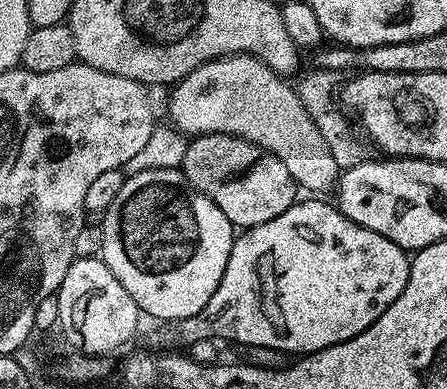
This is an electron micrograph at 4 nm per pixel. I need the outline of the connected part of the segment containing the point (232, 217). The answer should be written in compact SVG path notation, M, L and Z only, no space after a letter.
M230 134L197 135L187 145L180 169L190 185L204 196L208 196L208 200L212 200L212 204L216 204L216 208L220 208L220 212L224 212L224 216L228 216L228 220L236 228L268 224L268 220L276 220L280 212L288 212L288 208L296 201L296 195L294 195L296 184L288 168L284 168L284 164L280 164L280 160L272 156L272 152L243 138L234 138Z

